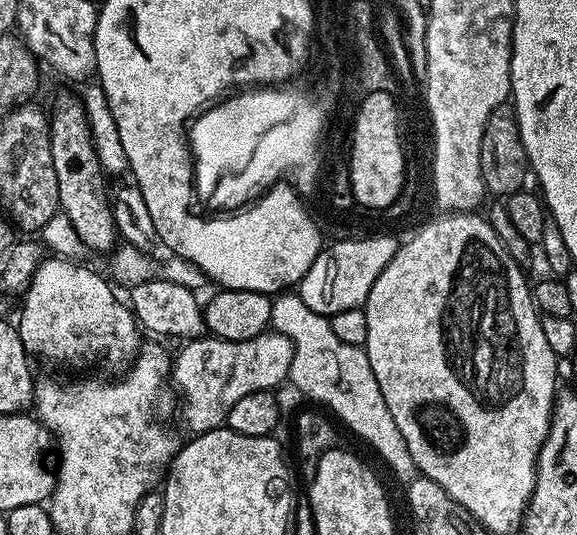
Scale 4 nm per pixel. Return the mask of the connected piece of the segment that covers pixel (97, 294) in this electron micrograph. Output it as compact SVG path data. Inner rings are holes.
M45 258L36 268L26 292L22 293L23 309L17 319L23 349L28 357L40 356L51 364L64 364L67 368L91 368L100 364L107 371L104 373L118 373L130 365L141 347L140 325L130 307L115 297L116 289L110 283L107 285L93 269L75 262L71 258Z

